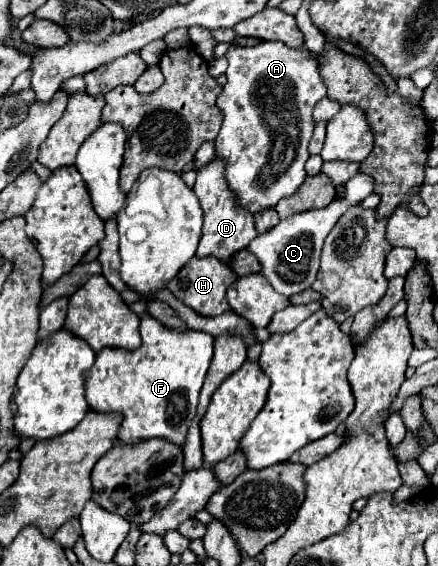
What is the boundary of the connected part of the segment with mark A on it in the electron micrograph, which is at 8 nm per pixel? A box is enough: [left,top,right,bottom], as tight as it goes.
[216,41,326,213]

